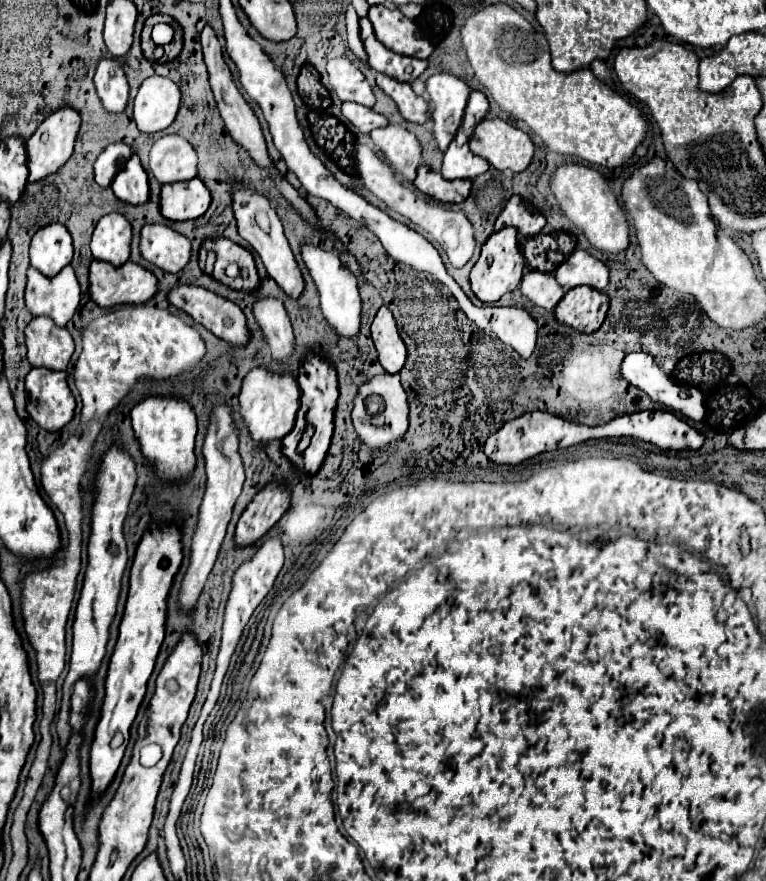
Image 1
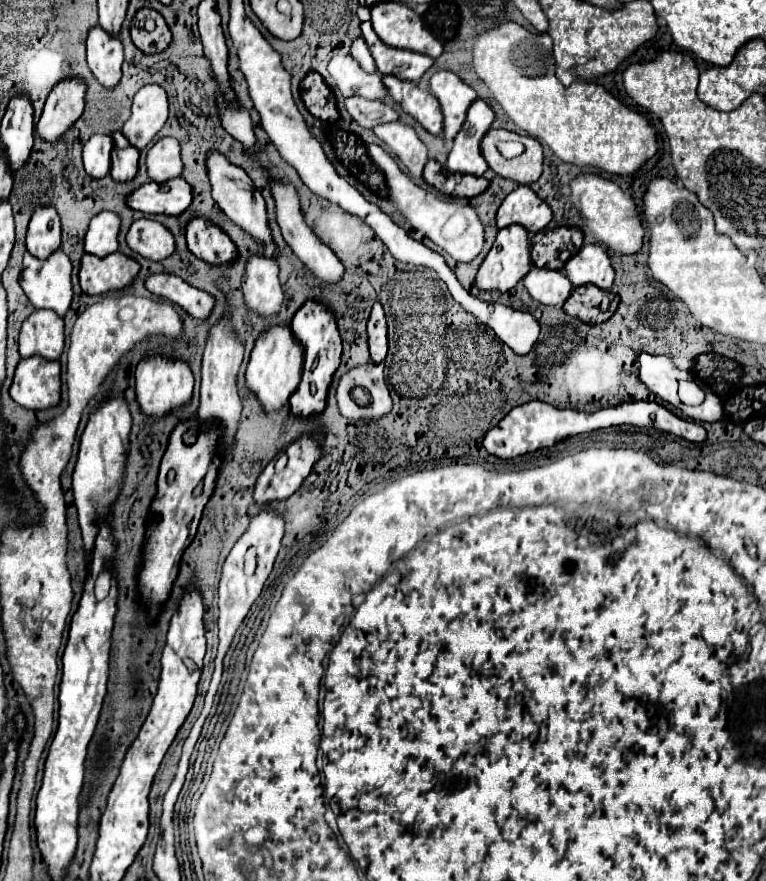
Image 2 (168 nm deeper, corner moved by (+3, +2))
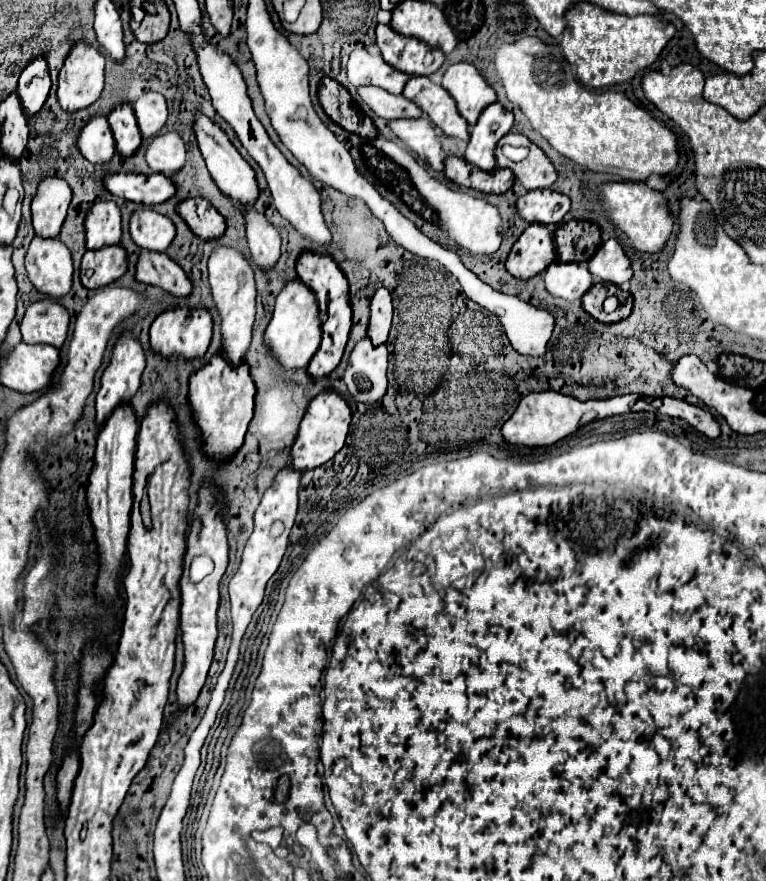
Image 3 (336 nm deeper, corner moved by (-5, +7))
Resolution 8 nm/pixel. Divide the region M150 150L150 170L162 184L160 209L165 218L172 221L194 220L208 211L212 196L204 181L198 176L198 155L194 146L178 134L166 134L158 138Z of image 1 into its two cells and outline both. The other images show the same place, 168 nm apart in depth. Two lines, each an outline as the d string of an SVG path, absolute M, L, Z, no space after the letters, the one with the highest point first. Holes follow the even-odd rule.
M166 134L153 145L149 169L160 184L188 181L198 176L198 155L186 138Z
M198 177L163 184L160 209L172 221L194 220L208 211L212 196L204 181Z

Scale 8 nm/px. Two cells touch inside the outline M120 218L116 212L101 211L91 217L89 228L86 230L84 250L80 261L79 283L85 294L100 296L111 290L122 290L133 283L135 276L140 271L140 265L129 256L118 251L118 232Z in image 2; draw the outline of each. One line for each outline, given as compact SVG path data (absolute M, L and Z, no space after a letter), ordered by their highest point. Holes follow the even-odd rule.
M101 211L91 217L85 234L85 252L99 257L118 252L120 223L116 212Z
M119 251L104 257L85 253L80 265L78 279L81 290L93 296L129 287L140 271L134 258Z

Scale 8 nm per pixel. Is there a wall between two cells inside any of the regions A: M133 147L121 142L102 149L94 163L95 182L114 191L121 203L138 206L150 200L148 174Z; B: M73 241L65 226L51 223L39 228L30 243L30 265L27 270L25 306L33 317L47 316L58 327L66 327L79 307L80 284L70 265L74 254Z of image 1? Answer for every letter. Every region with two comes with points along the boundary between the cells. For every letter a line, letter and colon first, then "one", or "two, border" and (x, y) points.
A: two, border (134, 154), (115, 174), (111, 186)
B: two, border (69, 265), (63, 267), (53, 276), (45, 275), (35, 267), (31, 267)

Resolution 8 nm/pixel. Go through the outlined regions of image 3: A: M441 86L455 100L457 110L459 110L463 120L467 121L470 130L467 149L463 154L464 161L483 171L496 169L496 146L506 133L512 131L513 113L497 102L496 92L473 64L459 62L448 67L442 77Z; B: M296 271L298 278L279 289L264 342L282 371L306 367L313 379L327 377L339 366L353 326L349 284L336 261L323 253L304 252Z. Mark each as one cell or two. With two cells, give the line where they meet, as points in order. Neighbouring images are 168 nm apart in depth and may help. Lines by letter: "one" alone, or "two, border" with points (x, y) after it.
A: two, border (496, 102), (491, 102), (478, 115), (474, 124), (469, 129)
B: two, border (297, 278), (315, 297), (321, 333), (318, 348), (307, 367)

